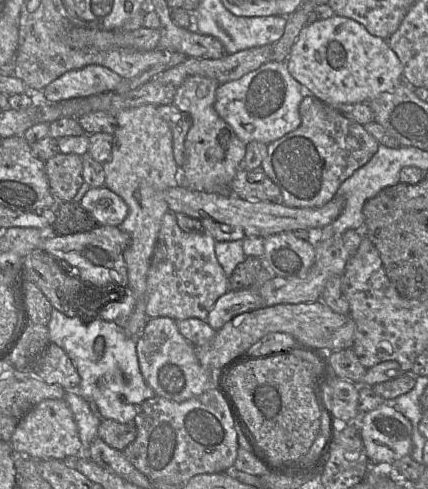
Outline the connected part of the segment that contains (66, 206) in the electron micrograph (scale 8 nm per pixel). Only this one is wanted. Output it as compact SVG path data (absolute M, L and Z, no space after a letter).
M73 200L57 202L50 209L55 214L52 227L57 236L87 232L97 226L97 222L80 202Z

